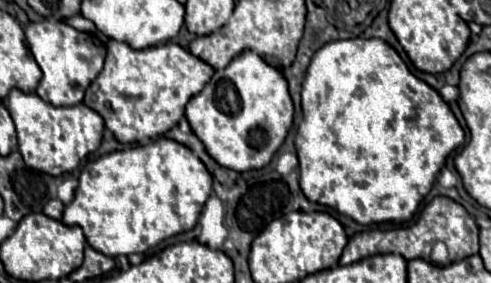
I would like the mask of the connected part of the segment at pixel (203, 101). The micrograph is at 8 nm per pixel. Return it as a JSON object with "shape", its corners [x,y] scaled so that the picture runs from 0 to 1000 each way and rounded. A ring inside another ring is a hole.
{"shape":[[[499,184],[475,205],[458,247],[442,247],[413,325],[385,353],[377,417],[446,587],[507,608],[544,587],[576,509],[597,438],[597,353],[572,254],[523,191]]]}

